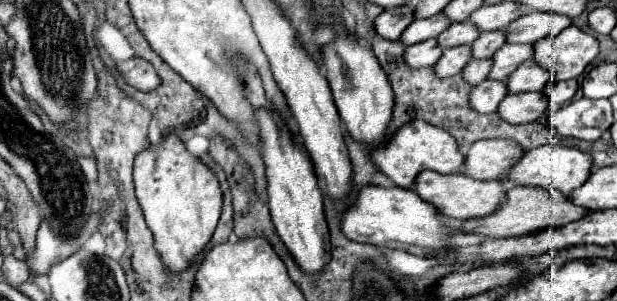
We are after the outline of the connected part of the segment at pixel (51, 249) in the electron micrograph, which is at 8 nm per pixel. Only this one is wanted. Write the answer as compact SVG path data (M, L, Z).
M95 212L89 222L85 224L85 228L81 230L79 236L71 238L71 240L63 240L59 236L55 236L47 222L41 222L41 228L39 228L39 234L37 234L37 242L35 242L35 248L33 248L33 254L29 256L27 260L27 266L29 266L29 272L31 274L37 274L37 276L47 276L49 272L49 266L69 258L73 252L77 252L85 242L87 238L91 236L91 232L101 224L101 214Z

